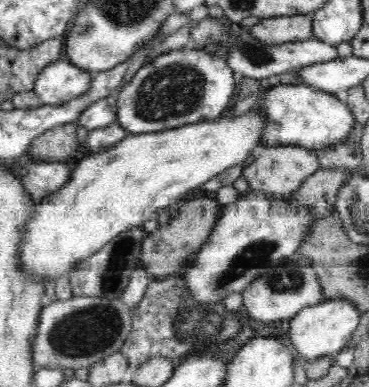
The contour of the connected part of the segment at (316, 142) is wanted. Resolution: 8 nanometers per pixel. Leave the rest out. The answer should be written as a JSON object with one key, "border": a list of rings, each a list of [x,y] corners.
{"border":[[[301,83],[299,85],[279,85],[279,87],[272,87],[263,92],[265,93],[262,96],[259,95],[253,101],[255,103],[250,109],[252,113],[260,113],[264,117],[260,142],[262,147],[297,144],[299,147],[319,150],[321,147],[331,147],[332,144],[345,141],[353,131],[353,112],[349,105],[341,100],[340,95],[315,90],[313,87]]]}

